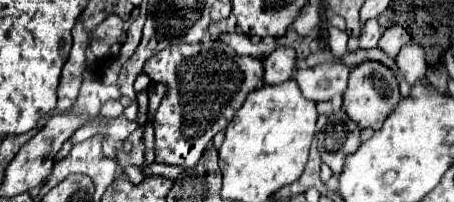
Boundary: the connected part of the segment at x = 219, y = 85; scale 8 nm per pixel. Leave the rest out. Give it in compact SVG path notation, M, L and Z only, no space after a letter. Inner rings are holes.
M223 42L173 44L153 54L143 72L167 86L163 102L155 112L155 162L193 168L211 146L217 132L225 130L247 94L263 84L263 64L251 56L239 56Z

